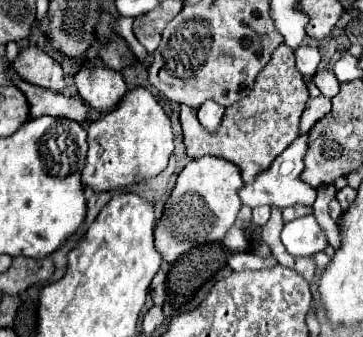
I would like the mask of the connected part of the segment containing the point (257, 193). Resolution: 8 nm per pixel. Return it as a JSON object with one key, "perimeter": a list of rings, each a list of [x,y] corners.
{"perimeter":[[[301,134],[297,140],[293,140],[293,144],[289,144],[289,148],[285,148],[285,152],[279,154],[275,158],[275,162],[255,178],[253,184],[245,184],[245,188],[241,188],[239,196],[241,196],[241,202],[245,206],[249,206],[249,208],[263,206],[263,204],[277,206],[277,208],[287,208],[287,206],[307,206],[307,208],[311,208],[313,206],[315,190],[301,180],[307,136],[309,134]]]}

